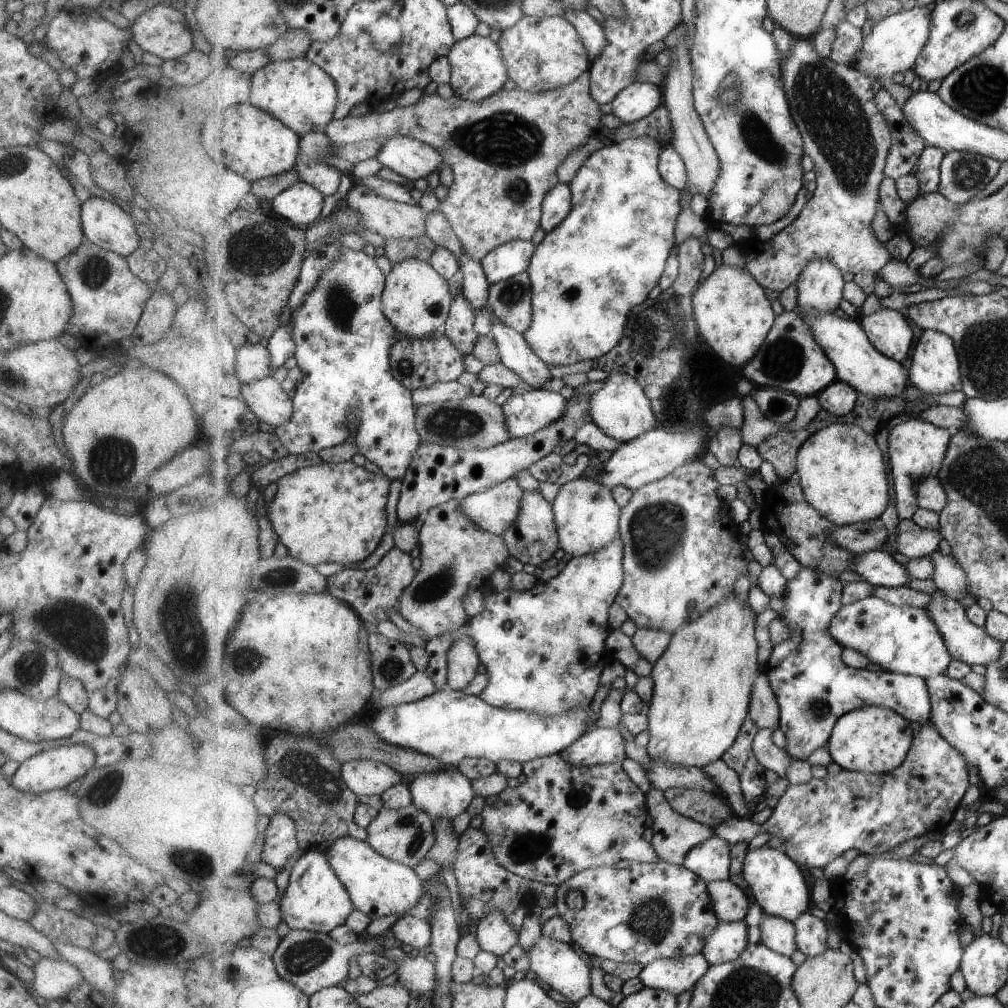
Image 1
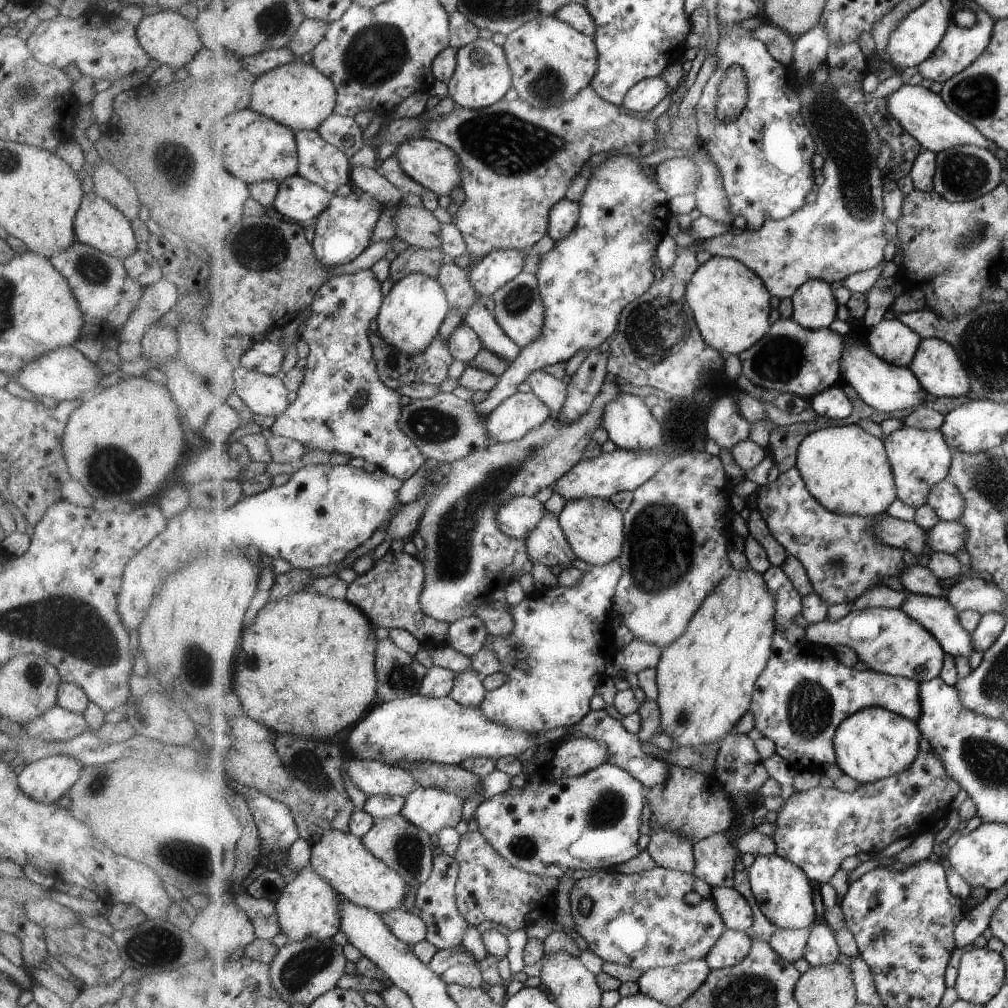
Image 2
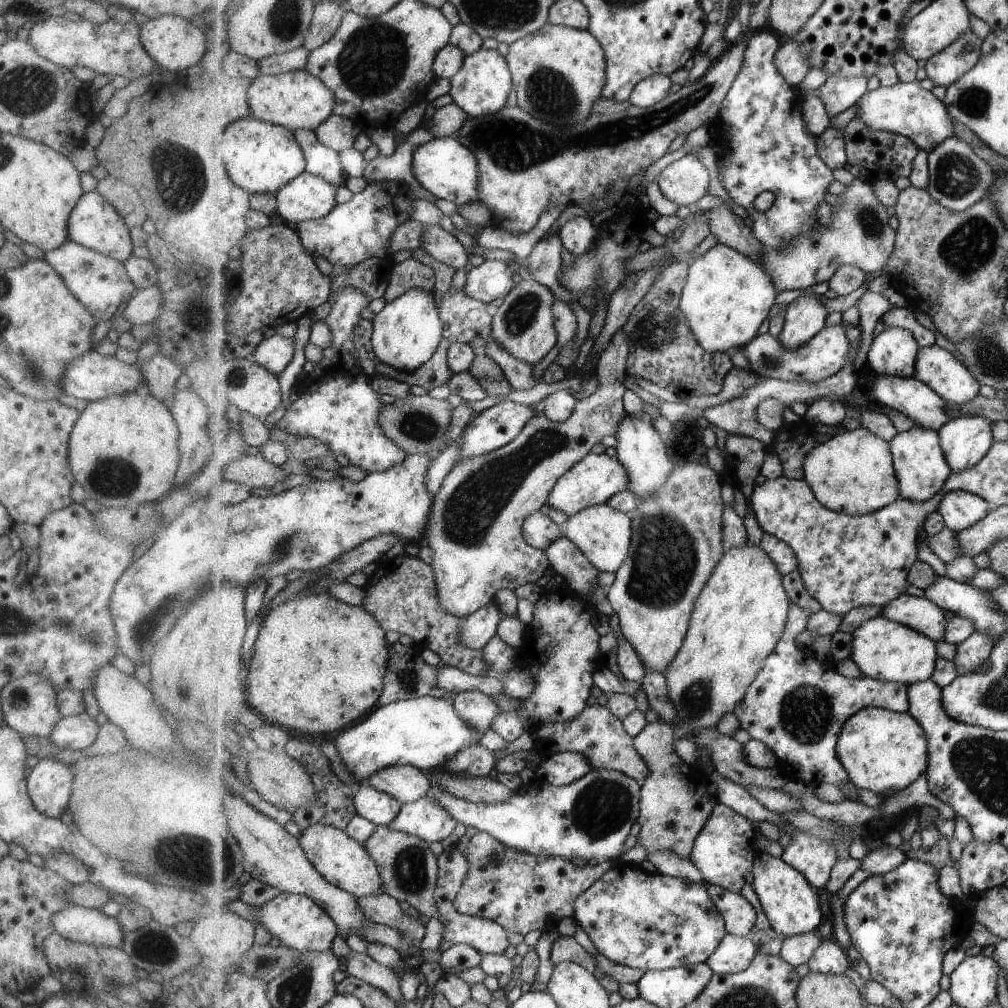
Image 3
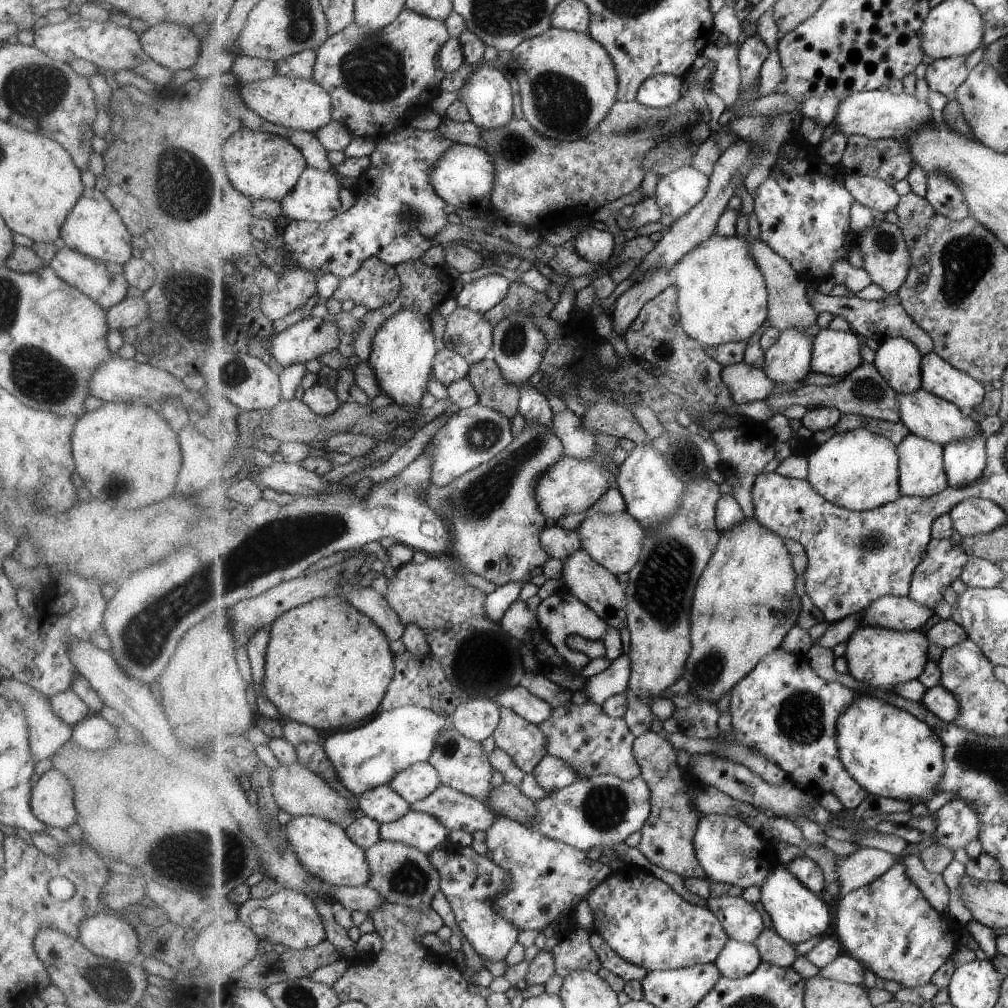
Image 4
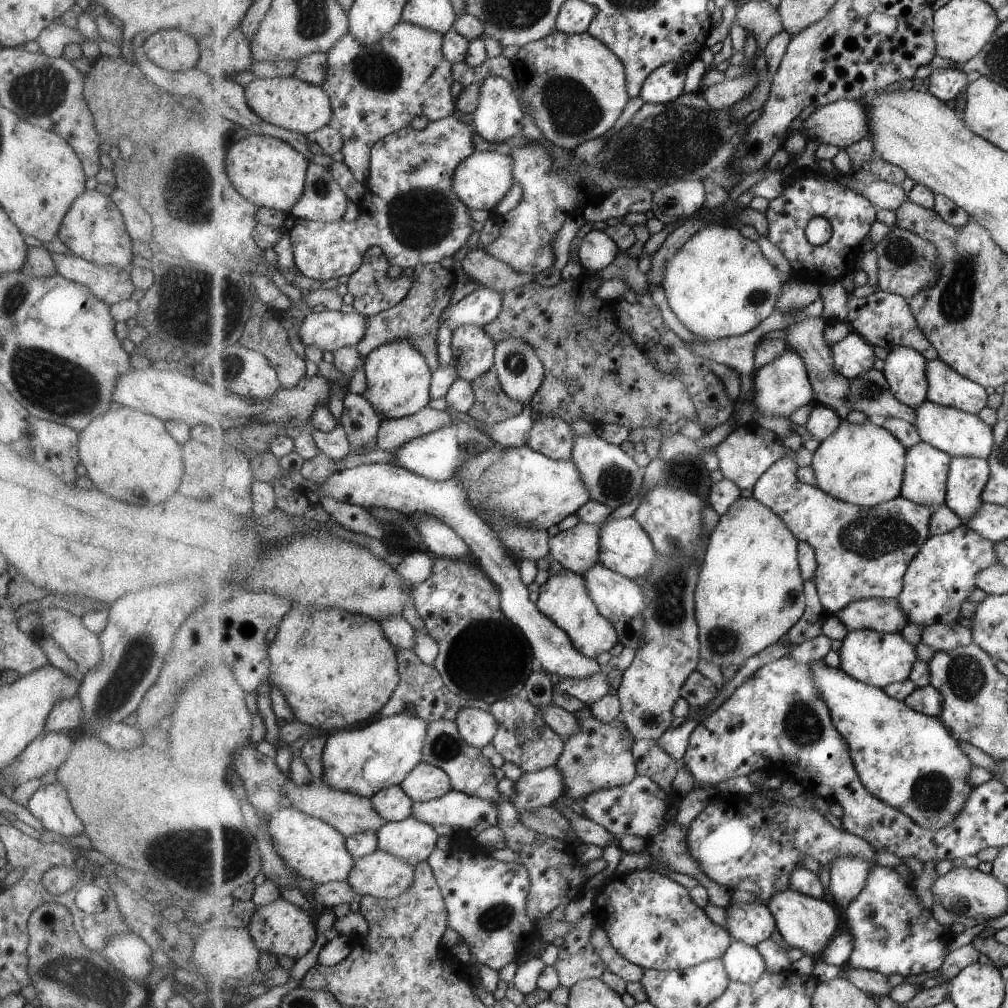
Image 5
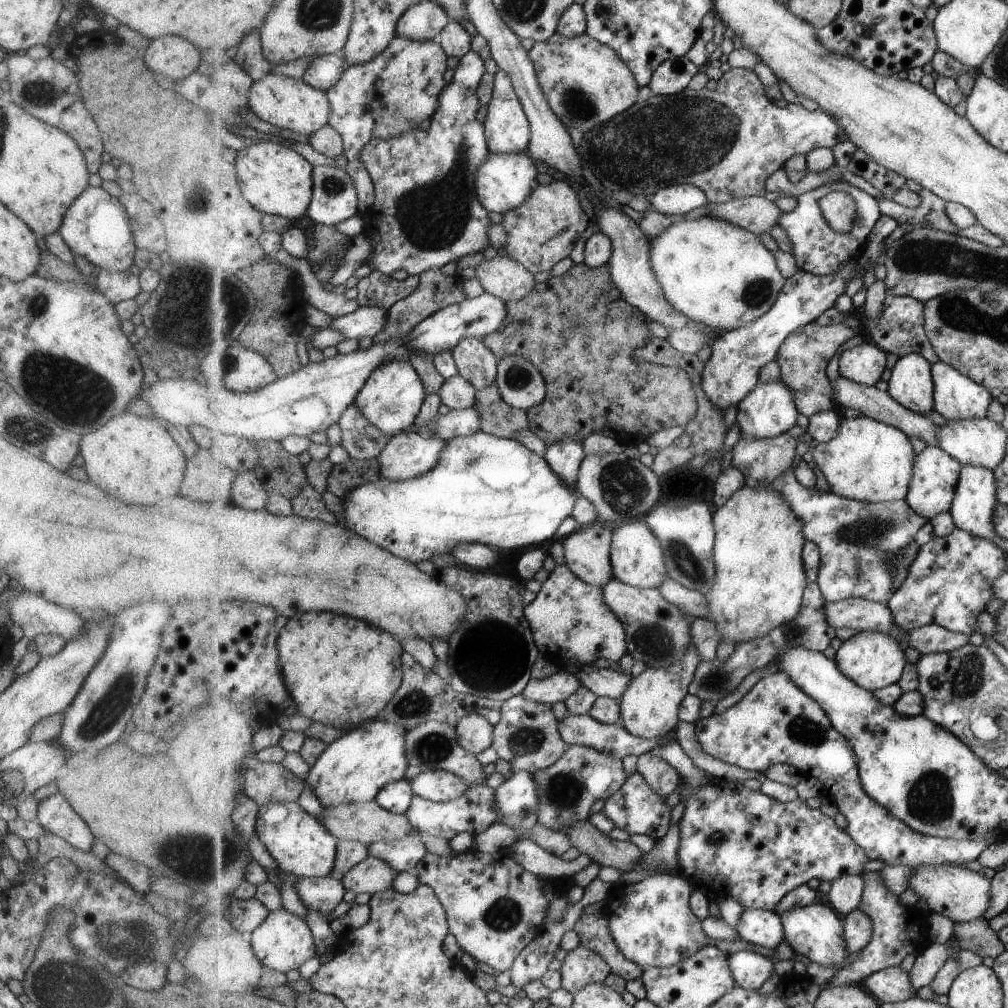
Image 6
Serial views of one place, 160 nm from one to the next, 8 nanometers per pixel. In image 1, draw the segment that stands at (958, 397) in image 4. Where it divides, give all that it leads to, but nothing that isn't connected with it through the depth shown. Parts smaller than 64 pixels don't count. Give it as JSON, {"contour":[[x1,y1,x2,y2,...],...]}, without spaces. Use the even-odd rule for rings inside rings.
{"contour":[[926,330,917,339,908,364,908,373,911,384,929,394,944,395,964,388,960,354,957,352,956,342,948,334,939,331]]}

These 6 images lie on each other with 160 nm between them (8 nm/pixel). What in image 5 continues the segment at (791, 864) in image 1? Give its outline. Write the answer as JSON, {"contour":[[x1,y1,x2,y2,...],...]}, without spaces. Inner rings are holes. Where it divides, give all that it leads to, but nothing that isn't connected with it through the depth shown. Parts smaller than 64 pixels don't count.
{"contour":[[791,888,774,894,767,906,772,910,778,930,788,946,798,948,813,961,825,954,841,926,841,918,837,916,833,904,829,904,823,898,815,898]]}

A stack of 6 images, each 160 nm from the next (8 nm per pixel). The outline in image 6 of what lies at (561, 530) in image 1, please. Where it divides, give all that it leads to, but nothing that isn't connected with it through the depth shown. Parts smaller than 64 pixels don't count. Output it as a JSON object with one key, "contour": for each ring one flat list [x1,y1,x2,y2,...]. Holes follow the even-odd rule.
{"contour":[[643,518,615,526,611,549,614,576,634,587,656,589,668,576,660,538]]}

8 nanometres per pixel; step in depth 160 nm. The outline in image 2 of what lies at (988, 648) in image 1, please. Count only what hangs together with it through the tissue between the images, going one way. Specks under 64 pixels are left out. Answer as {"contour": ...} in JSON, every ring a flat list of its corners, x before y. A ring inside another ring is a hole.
{"contour":[[909,593,902,608,909,616,917,619,927,630,930,630,944,646,946,653,954,657,970,655,974,650,971,634,961,624,960,613,945,597,932,597,929,595]]}

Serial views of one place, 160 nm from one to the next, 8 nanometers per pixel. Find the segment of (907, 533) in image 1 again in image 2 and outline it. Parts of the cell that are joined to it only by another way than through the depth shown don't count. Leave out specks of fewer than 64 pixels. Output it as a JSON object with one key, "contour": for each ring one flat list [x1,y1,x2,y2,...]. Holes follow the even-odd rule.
{"contour":[[939,521,935,528,927,531,927,544,930,552,957,554,965,551,967,542,966,524,959,521]]}

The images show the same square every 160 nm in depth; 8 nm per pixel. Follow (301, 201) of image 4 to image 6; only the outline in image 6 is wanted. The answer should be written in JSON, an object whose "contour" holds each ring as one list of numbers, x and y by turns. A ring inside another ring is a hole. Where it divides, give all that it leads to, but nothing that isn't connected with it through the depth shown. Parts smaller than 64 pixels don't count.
{"contour":[[317,165,314,167,314,197,307,216,315,224,336,227,360,210,360,194,346,167]]}

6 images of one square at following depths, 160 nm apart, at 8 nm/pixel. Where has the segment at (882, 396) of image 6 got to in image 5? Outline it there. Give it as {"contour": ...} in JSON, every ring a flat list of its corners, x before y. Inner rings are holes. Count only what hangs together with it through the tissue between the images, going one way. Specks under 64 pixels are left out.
{"contour":[[822,316,804,319,786,329,785,340,789,346,797,350,808,366,808,373,816,392,816,403,835,409,840,414,841,420,844,421,849,416,849,412,854,410,849,400,852,392,851,381,844,374,839,373,832,348,824,337,827,325,828,322]]}

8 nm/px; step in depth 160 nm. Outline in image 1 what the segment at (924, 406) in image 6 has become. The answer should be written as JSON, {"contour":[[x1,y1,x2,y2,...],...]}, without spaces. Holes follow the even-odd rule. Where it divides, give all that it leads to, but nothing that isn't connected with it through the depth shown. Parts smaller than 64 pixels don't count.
{"contour":[[881,309,861,320,871,342,885,356,909,364,917,339,902,310]]}

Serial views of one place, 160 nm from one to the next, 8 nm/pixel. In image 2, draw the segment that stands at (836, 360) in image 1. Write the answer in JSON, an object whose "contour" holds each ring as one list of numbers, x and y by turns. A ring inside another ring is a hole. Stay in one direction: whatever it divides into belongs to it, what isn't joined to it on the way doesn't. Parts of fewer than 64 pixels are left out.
{"contour":[[852,332,846,337,844,357,841,361,844,384,849,384,863,397,865,402,873,405,880,411,892,413,893,411,915,410,926,404,924,386,920,378,909,367,900,367,880,356,873,354,868,347,865,338,859,338,858,332]]}

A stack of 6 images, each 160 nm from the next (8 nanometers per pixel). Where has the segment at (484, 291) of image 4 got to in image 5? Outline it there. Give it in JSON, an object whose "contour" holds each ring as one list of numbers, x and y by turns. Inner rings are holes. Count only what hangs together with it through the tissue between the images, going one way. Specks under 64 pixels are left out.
{"contour":[[480,284,458,303,448,306,441,314,441,324,447,323,455,330,461,325,477,324,485,326,501,314,504,305,504,293,492,287]]}

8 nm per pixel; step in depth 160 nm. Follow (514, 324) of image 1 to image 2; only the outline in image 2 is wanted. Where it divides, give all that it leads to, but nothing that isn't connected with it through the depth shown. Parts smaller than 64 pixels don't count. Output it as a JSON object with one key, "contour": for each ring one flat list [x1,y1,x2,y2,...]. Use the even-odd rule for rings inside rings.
{"contour":[[524,270,519,276,497,290,495,294,492,294,491,298,495,304,493,313,497,322,505,334,508,334,509,338,512,338,522,349,541,336,546,321,546,308,536,274]]}

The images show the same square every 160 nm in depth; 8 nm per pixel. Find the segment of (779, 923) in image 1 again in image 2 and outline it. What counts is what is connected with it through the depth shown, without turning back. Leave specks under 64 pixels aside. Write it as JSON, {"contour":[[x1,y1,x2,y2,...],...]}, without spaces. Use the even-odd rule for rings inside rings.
{"contour":[[778,927,770,945,789,962,797,962,804,958,806,946,810,939,811,929,805,927,802,929,784,929]]}

